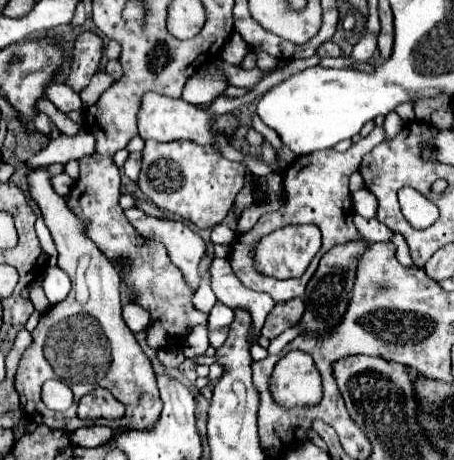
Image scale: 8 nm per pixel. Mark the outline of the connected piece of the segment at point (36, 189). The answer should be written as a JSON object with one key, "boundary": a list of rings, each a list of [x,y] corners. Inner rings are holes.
{"boundary":[[[60,164],[48,166],[48,170],[34,170],[28,176],[30,194],[38,202],[44,222],[52,232],[52,238],[58,248],[58,266],[70,276],[72,288],[70,294],[48,308],[40,316],[38,326],[32,332],[34,342],[26,348],[16,370],[16,390],[20,394],[22,412],[28,420],[46,424],[48,428],[62,428],[68,432],[78,430],[80,426],[101,425],[124,430],[148,430],[154,428],[160,412],[162,400],[156,386],[156,376],[152,372],[150,360],[138,346],[134,334],[122,320],[120,304],[120,274],[118,270],[98,252],[92,240],[84,236],[84,220],[78,220],[66,206],[66,200],[58,196],[48,178],[62,172]],[[46,380],[62,380],[74,392],[74,406],[66,412],[50,412],[40,400],[40,388]],[[108,388],[124,406],[126,416],[122,420],[82,420],[76,418],[78,400],[94,390]]]}

